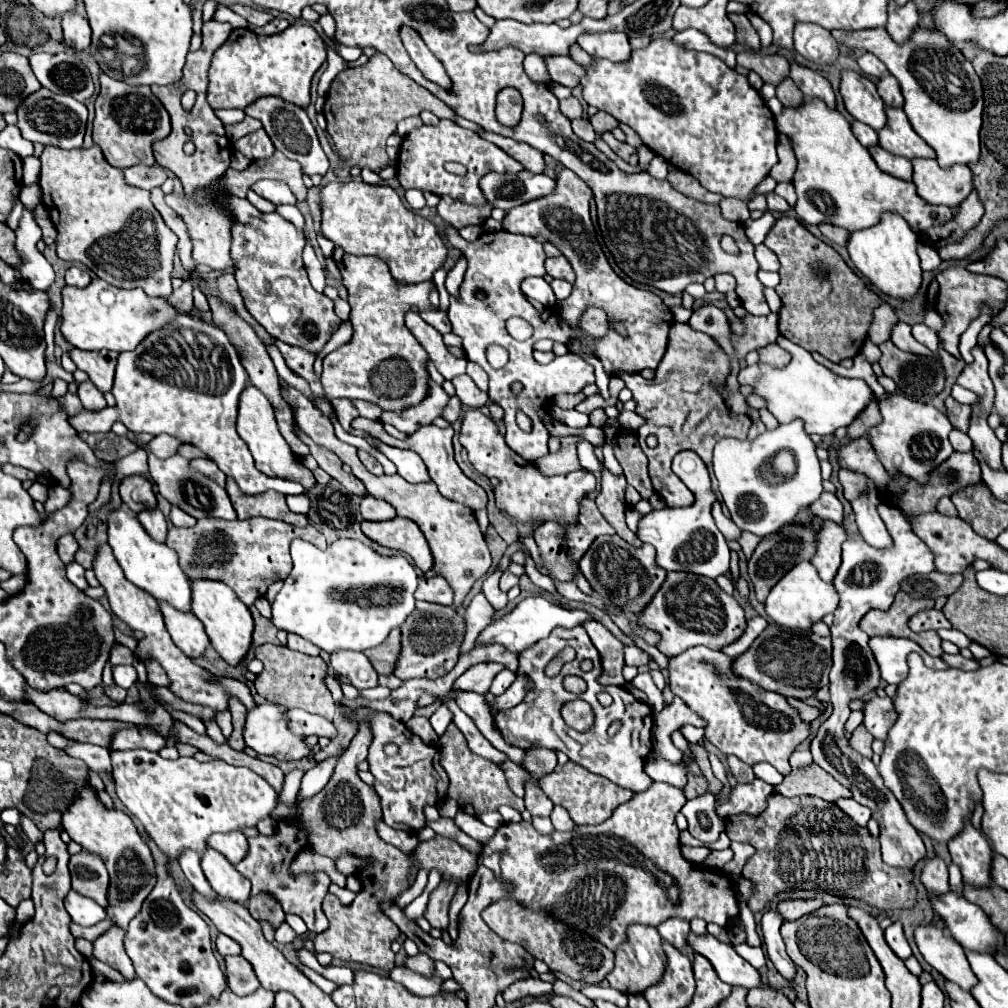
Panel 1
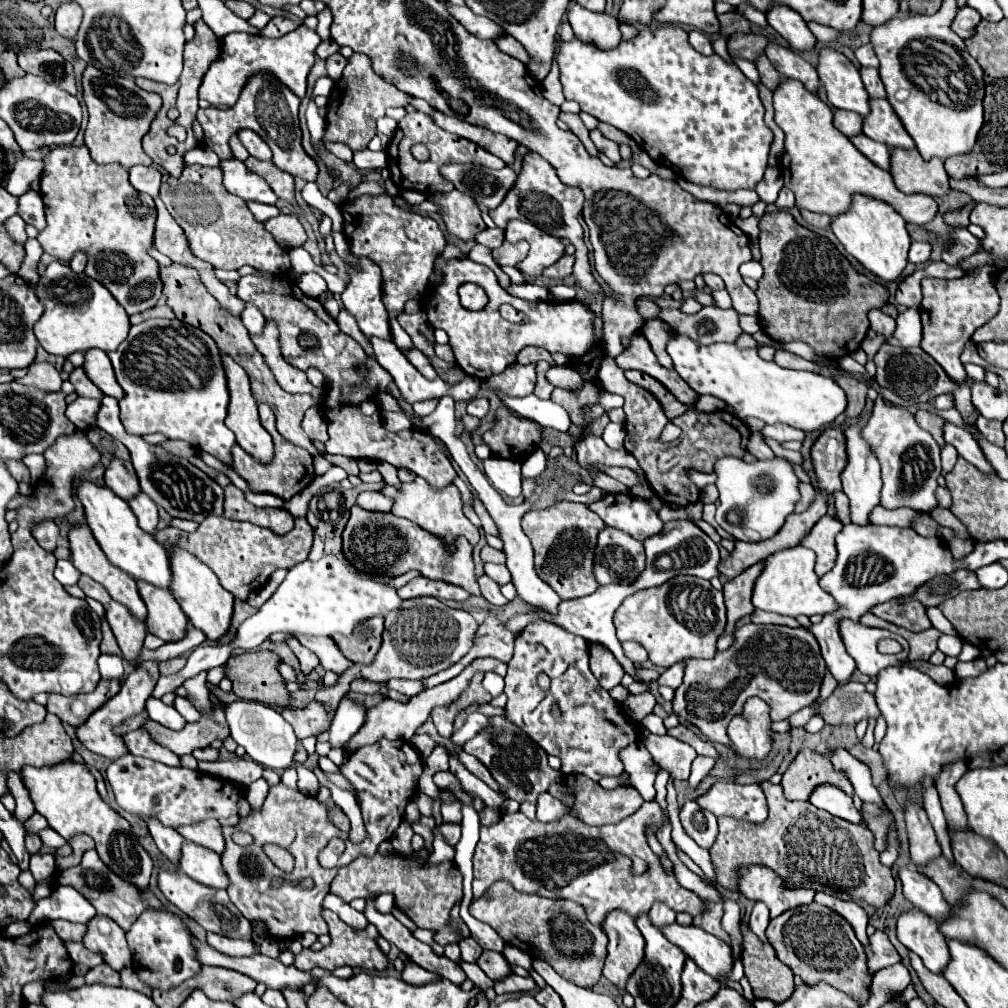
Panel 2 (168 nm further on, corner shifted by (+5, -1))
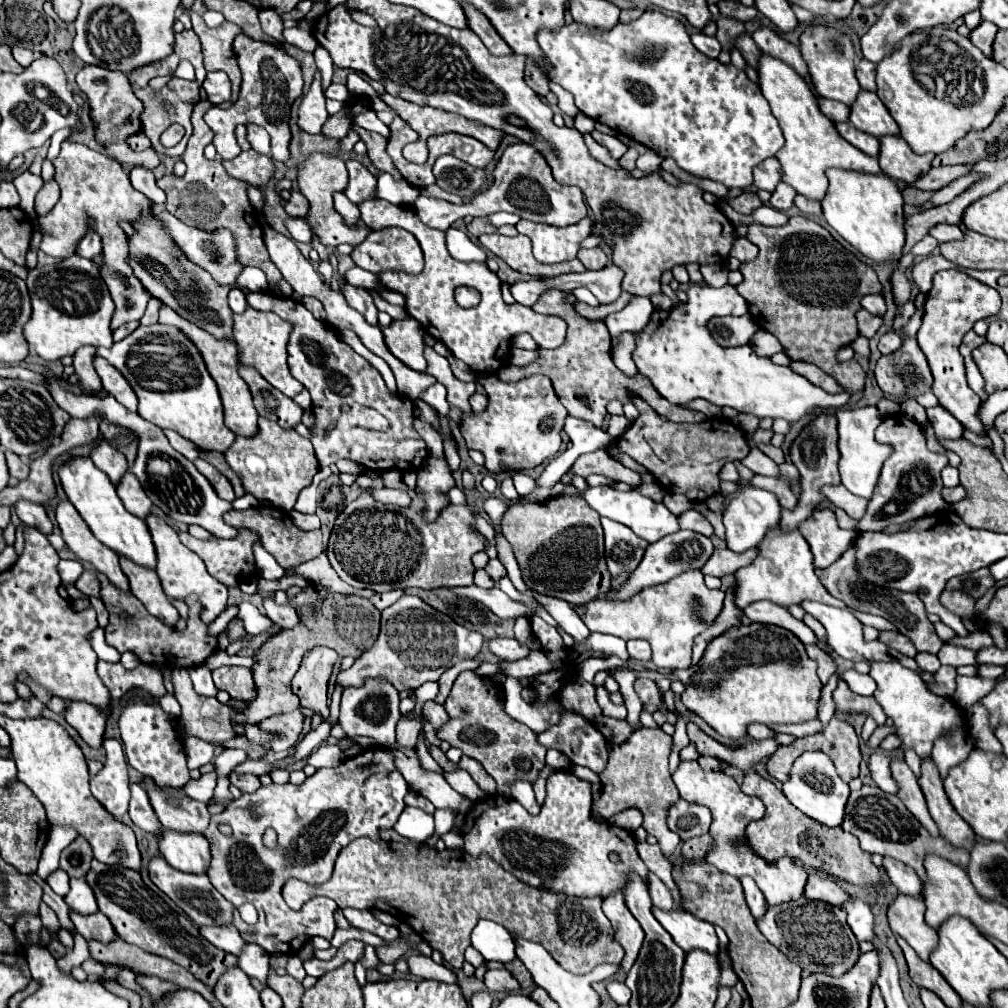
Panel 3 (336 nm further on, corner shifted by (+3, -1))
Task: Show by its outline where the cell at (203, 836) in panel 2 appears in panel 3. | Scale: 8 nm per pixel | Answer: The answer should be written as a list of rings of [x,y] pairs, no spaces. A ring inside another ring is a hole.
[[[147,790],[149,802],[157,814],[157,820],[169,830],[179,832],[203,832],[209,826],[209,810],[207,804],[197,802],[193,798],[181,798],[179,806],[171,804],[161,790]]]

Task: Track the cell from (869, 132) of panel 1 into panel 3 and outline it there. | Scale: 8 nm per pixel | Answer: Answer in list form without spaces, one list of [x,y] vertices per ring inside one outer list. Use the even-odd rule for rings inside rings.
[[[819,98],[819,110],[833,122],[849,120],[849,106],[845,106],[841,102],[833,102],[829,98]]]

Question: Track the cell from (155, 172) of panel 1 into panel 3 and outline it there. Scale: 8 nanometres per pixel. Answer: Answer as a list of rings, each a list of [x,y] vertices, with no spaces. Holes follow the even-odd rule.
[[[133,168],[129,172],[129,180],[131,180],[135,190],[139,190],[141,194],[145,194],[151,200],[151,204],[157,206],[157,204],[165,202],[165,192],[155,184],[155,176],[153,176],[151,170],[147,170],[147,168]]]

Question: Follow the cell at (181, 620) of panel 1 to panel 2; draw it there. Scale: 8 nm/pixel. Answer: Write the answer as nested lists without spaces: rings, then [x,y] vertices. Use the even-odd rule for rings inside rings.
[[[137,582],[137,586],[149,610],[147,630],[165,642],[183,640],[187,636],[189,618],[179,608],[173,594],[169,590],[163,590],[163,588],[145,584],[145,582]]]

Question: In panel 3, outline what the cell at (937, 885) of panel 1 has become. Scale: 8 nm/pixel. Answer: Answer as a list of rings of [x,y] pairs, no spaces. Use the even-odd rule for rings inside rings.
[[[895,758],[891,762],[891,770],[893,770],[893,778],[897,780],[899,784],[899,798],[903,800],[903,804],[909,808],[909,812],[933,834],[937,836],[939,834],[939,828],[937,824],[933,822],[929,810],[927,810],[927,804],[925,804],[925,796],[917,784],[917,776],[911,772],[911,768],[905,764],[905,760],[901,758]]]

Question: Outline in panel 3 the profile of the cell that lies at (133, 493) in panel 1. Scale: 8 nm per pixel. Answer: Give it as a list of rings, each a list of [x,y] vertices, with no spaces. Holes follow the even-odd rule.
[[[101,440],[101,442],[91,450],[89,458],[91,458],[91,460],[95,462],[95,466],[101,468],[113,482],[117,482],[117,480],[123,476],[125,468],[127,468],[125,456],[123,456],[119,450],[115,450],[113,446],[109,446],[107,440]]]

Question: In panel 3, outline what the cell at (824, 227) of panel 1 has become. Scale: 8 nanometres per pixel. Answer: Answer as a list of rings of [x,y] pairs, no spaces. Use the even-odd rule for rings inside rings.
[[[797,194],[795,196],[795,206],[807,216],[821,216],[821,204],[817,200],[809,200],[809,198]]]

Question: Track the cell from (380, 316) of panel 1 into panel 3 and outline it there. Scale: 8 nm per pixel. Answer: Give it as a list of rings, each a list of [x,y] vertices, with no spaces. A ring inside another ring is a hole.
[[[345,284],[343,288],[341,288],[341,292],[343,292],[343,296],[345,296],[345,300],[349,302],[349,306],[351,308],[355,308],[359,314],[363,314],[363,318],[369,322],[369,324],[373,324],[373,326],[377,326],[377,306],[375,306],[375,302],[373,302],[373,296],[367,292],[367,290],[363,290],[363,288],[355,288],[355,286],[351,286],[351,284]]]

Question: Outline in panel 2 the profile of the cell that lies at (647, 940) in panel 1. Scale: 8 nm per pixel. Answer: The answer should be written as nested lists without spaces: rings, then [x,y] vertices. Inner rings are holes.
[[[611,912],[605,918],[605,934],[609,938],[609,954],[603,976],[617,988],[625,988],[631,972],[643,962],[643,936],[635,920],[625,912]]]

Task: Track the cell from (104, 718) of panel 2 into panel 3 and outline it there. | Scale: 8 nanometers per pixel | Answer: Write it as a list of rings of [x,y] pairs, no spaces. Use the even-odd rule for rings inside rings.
[[[69,702],[63,716],[89,746],[99,748],[103,744],[103,732],[105,732],[107,718],[95,706],[87,702]]]

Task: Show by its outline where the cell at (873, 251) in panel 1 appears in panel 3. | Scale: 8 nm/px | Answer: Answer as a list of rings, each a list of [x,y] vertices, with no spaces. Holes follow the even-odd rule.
[[[827,170],[829,188],[821,200],[823,216],[853,248],[875,262],[899,262],[905,244],[903,198],[897,184],[885,174],[861,174],[853,170]]]

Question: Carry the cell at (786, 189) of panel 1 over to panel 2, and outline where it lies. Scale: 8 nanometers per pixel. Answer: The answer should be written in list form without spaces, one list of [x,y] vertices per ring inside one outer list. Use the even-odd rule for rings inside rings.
[[[783,188],[783,190],[779,192],[779,198],[777,198],[775,206],[781,208],[781,210],[785,210],[785,208],[793,208],[793,206],[795,206],[795,196],[793,196],[793,192],[791,192],[789,188]]]

